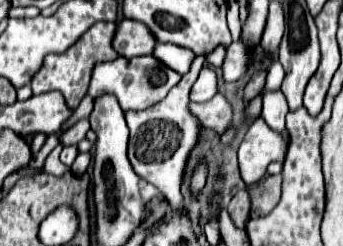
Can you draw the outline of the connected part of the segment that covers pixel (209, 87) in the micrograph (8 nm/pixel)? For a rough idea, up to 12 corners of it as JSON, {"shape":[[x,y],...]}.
{"shape":[[202,67],[192,85],[190,101],[210,101],[216,95],[216,73]]}

